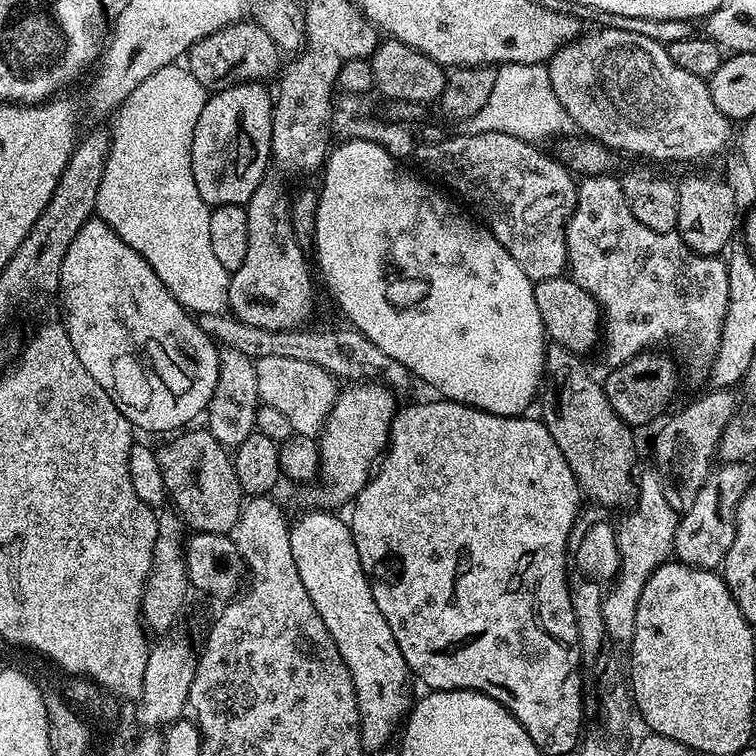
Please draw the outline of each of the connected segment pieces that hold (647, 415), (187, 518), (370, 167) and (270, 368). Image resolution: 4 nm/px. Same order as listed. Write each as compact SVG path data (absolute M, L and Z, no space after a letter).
M660 350L639 352L625 364L615 365L611 371L608 377L603 377L602 383L606 398L610 398L610 406L614 406L618 418L622 418L629 426L637 426L636 424L648 424L651 420L659 421L665 415L664 407L671 402L672 395L676 392L676 364L670 357L663 356Z
M207 427L195 428L177 431L156 448L158 466L162 470L168 500L176 503L175 511L185 525L192 532L223 536L236 527L246 495L239 486L229 449L214 439Z
M355 138L345 139L345 144L340 144L331 149L327 160L324 161L322 169L322 177L324 176L324 188L319 189L320 201L318 202L318 210L316 211L316 238L314 241L314 249L316 248L316 260L314 256L314 264L320 267L320 272L324 275L324 284L332 291L332 296L336 299L336 304L342 311L348 315L347 322L353 329L362 333L370 342L378 346L384 354L388 354L390 358L394 358L396 362L400 362L402 366L411 373L418 381L425 380L430 387L433 388L433 393L439 394L445 400L452 400L456 404L465 404L471 408L477 408L483 412L489 412L495 416L523 416L529 410L528 407L532 404L532 399L537 399L538 393L542 388L542 381L544 379L544 354L546 351L546 333L544 331L544 323L542 322L542 314L538 314L538 302L534 302L534 282L526 274L526 270L522 270L522 266L518 266L518 262L514 262L514 258L510 258L510 254L506 249L500 245L498 238L494 238L492 231L484 227L483 223L477 222L467 211L459 212L446 197L440 192L435 192L428 184L423 184L416 176L411 176L408 172L403 172L402 169L396 168L398 164L397 157L394 157L384 149L384 145L375 144L370 140L357 140Z
M262 357L256 360L258 394L263 403L274 406L290 422L298 436L319 437L330 410L336 404L337 381L331 372L313 362L300 362L293 358Z

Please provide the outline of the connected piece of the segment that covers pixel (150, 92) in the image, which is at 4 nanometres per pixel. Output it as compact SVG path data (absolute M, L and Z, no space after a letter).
M179 63L166 66L130 93L115 113L116 129L111 129L112 149L104 167L95 215L106 221L148 265L162 278L174 299L193 314L223 313L228 308L228 282L230 274L218 262L210 246L210 214L212 208L202 202L198 186L194 186L194 174L190 170L190 142L194 138L194 126L198 126L198 114L208 101L209 93L187 67Z

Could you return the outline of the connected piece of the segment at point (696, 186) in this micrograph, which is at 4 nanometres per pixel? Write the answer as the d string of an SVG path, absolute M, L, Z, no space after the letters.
M688 176L684 181L679 181L676 231L682 242L686 242L686 246L690 246L690 250L699 256L723 253L733 243L732 235L736 232L735 190L716 176Z

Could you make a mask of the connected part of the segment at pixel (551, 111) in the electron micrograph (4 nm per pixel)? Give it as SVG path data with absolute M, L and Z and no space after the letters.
M501 64L496 68L494 90L490 90L486 106L482 106L480 113L467 121L466 132L501 132L519 140L542 142L540 140L546 136L560 136L572 127L573 122L562 102L558 102L558 94L554 94L554 86L544 64Z

